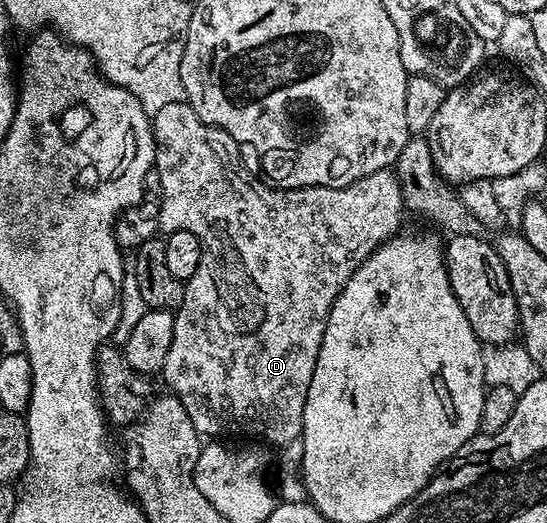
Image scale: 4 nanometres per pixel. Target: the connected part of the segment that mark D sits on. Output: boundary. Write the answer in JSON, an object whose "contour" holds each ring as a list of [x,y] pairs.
{"contour":[[[181,99],[176,102],[168,102],[168,106],[160,106],[160,110],[153,113],[152,127],[154,130],[154,168],[156,169],[156,180],[158,176],[158,188],[162,191],[160,195],[160,203],[158,205],[158,226],[163,233],[169,234],[176,230],[188,230],[192,234],[198,236],[198,241],[202,247],[202,266],[196,279],[193,281],[192,290],[186,291],[184,294],[184,302],[176,310],[174,318],[174,333],[172,334],[172,346],[168,346],[168,358],[164,362],[162,371],[160,373],[161,379],[166,379],[166,384],[172,395],[182,403],[184,410],[188,410],[188,418],[192,418],[192,426],[196,426],[199,437],[202,438],[249,438],[254,442],[265,442],[267,445],[276,444],[276,446],[283,446],[292,442],[293,439],[301,437],[302,423],[304,422],[304,402],[308,398],[308,386],[312,386],[312,370],[316,370],[316,358],[320,354],[320,346],[324,342],[324,330],[326,329],[326,319],[332,310],[332,306],[336,302],[336,298],[341,294],[342,288],[348,282],[348,278],[352,278],[352,274],[364,263],[369,256],[377,250],[386,240],[395,235],[399,231],[398,228],[402,224],[402,216],[404,217],[404,205],[402,202],[402,187],[398,185],[398,178],[394,175],[390,168],[381,168],[376,170],[376,174],[368,174],[364,178],[360,178],[356,182],[352,182],[343,188],[329,188],[328,186],[312,186],[311,188],[276,188],[273,186],[266,186],[262,189],[260,185],[253,184],[250,180],[245,180],[238,172],[233,172],[220,157],[214,153],[214,148],[210,145],[210,140],[214,140],[220,136],[219,129],[211,128],[210,125],[205,124],[194,111],[190,109],[189,104],[183,102]]]}

